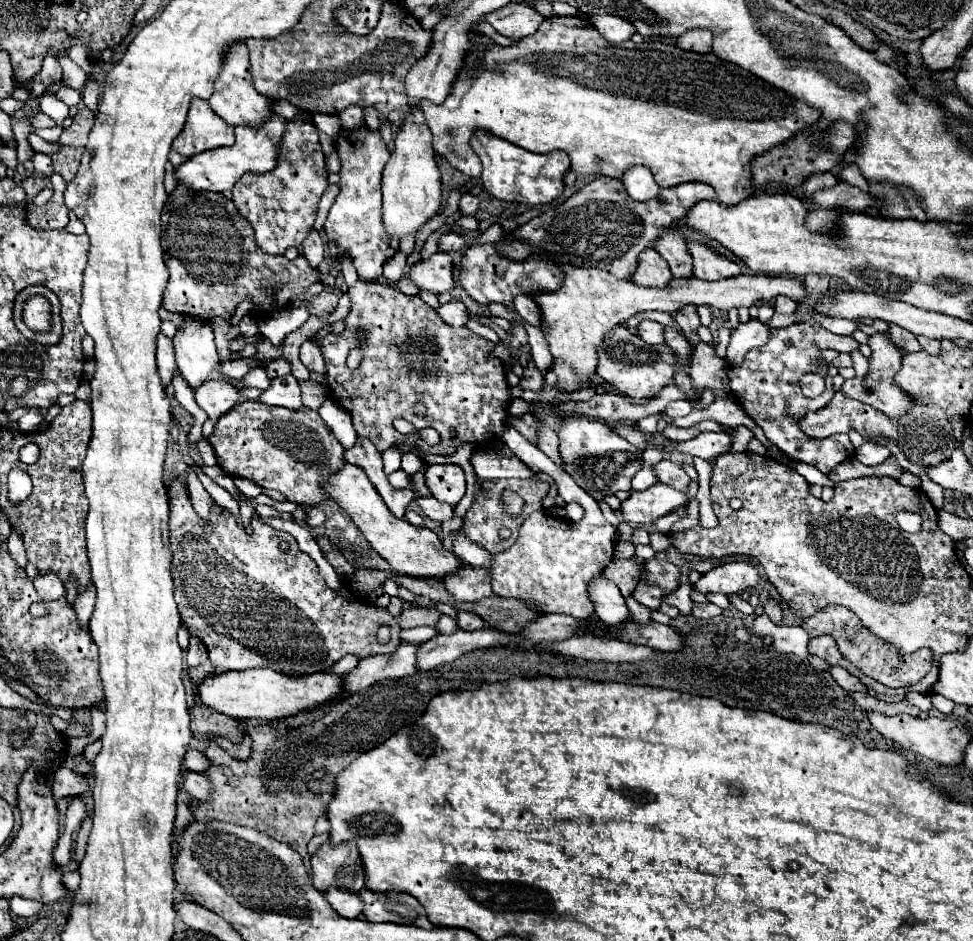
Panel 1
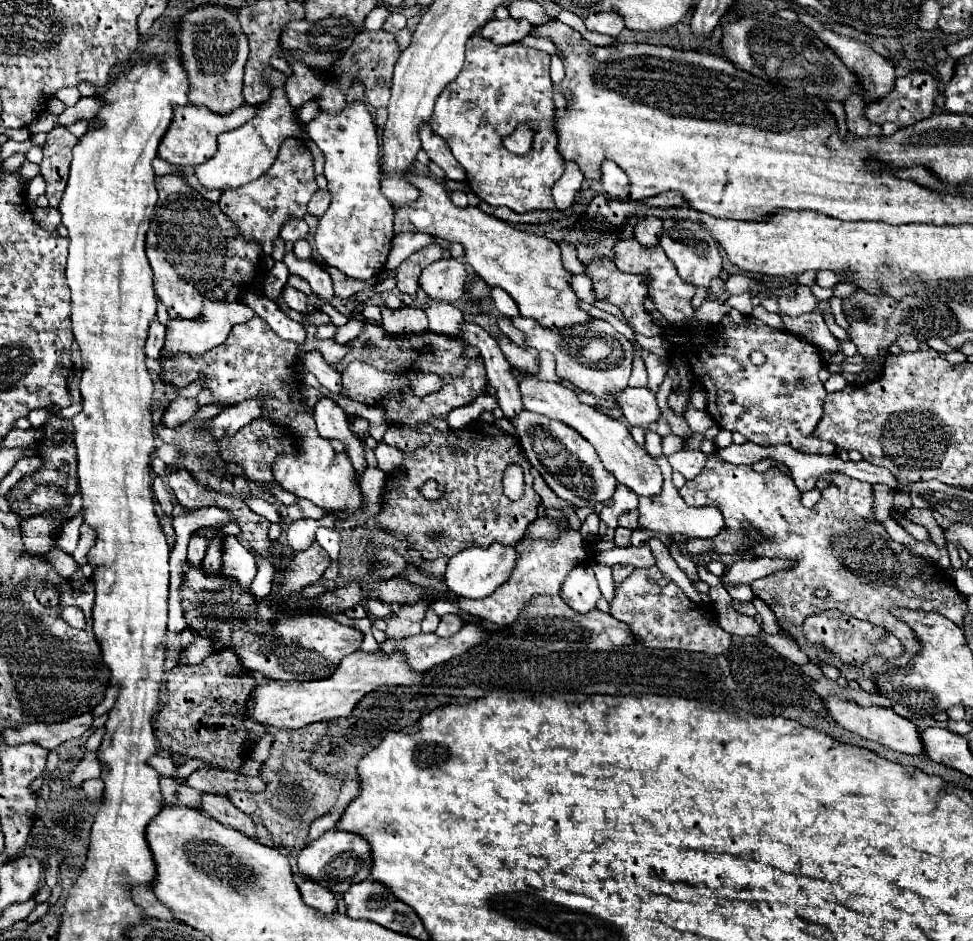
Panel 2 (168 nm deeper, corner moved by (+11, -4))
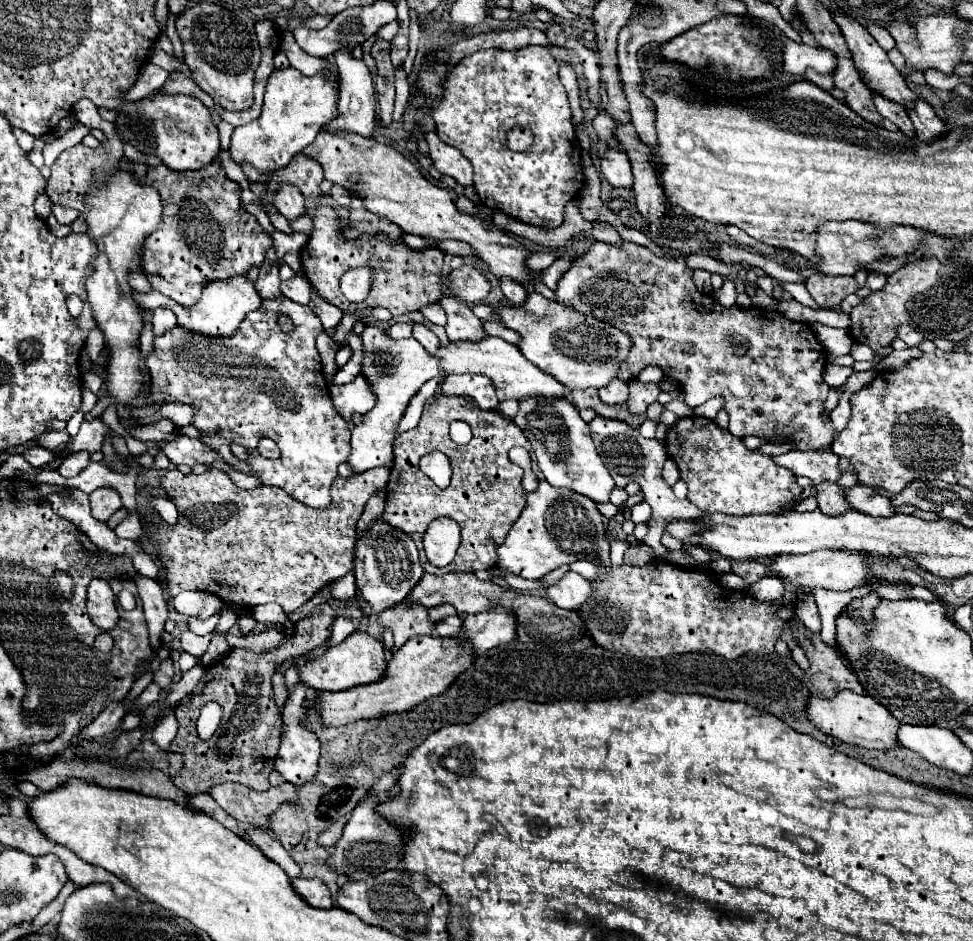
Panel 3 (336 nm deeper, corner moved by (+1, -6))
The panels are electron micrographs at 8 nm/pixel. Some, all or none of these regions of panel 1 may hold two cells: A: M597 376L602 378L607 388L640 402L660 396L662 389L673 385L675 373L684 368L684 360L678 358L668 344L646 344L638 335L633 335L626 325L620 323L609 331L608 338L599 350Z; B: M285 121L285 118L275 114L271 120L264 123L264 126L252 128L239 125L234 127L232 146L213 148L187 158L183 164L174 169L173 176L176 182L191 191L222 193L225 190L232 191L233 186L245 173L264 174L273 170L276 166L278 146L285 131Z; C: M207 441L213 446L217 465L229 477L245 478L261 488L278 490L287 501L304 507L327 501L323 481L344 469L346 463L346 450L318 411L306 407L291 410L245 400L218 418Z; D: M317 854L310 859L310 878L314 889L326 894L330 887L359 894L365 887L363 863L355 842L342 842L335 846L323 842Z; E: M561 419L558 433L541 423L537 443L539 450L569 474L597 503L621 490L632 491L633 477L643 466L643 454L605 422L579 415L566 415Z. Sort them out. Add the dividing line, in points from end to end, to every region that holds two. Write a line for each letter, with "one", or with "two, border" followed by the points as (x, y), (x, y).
A: one
B: one
C: one
D: one
E: two, border (558, 433), (558, 452), (561, 456), (562, 467)

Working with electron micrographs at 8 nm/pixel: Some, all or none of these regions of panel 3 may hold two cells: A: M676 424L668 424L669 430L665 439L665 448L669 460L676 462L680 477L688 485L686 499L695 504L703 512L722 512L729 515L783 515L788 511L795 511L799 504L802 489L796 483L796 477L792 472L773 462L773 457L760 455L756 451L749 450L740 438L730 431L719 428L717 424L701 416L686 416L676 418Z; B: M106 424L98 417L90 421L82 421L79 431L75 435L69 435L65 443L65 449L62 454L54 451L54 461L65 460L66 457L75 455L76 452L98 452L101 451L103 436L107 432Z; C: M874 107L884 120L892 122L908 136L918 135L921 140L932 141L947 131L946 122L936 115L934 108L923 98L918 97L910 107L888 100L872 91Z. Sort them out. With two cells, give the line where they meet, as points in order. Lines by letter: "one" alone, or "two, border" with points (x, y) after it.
A: one
B: one
C: two, border (905, 107), (905, 112), (914, 128), (915, 134)

